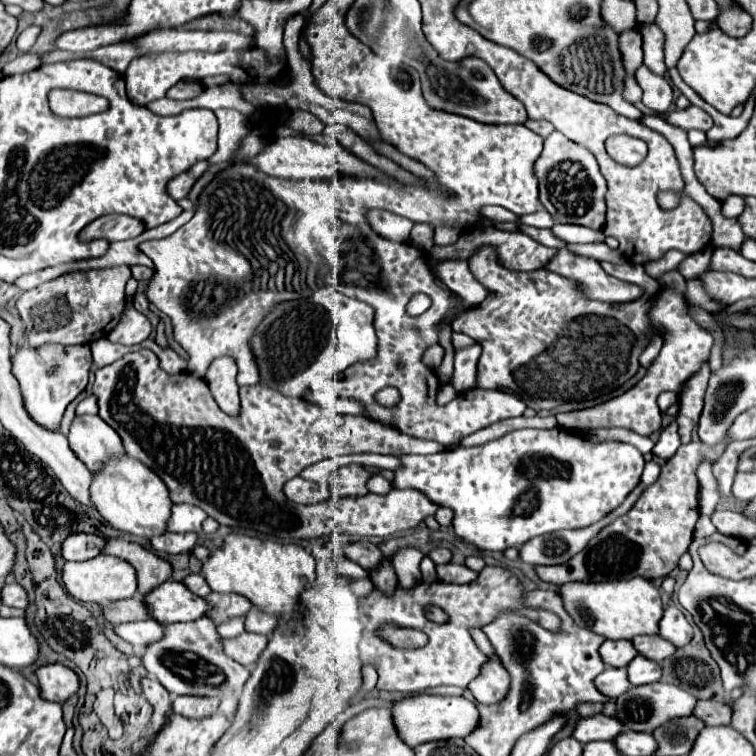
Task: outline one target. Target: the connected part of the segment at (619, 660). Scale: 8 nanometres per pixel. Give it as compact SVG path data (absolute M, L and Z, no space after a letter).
M605 641L601 645L601 657L607 665L611 667L627 667L627 663L631 663L637 657L637 651L633 647L631 641Z

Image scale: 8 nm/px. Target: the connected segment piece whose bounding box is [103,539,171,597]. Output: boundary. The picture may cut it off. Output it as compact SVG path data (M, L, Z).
M109 539L103 553L125 559L135 567L139 581L139 595L143 597L161 583L165 583L167 579L171 579L171 565L137 543L129 543L123 539Z

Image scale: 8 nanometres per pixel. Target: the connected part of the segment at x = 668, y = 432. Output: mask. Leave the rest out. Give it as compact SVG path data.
M671 423L667 429L661 431L661 437L655 443L653 453L657 457L661 457L663 461L669 461L677 453L679 445L681 445L681 441L679 441L679 435L677 435L677 423Z

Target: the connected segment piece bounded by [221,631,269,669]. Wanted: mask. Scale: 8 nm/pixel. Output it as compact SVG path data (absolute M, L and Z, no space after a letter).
M243 631L239 637L235 639L223 639L223 651L225 655L229 655L231 659L235 659L237 663L241 663L247 669L253 669L253 665L257 663L261 651L267 647L267 637L265 635L253 635Z

